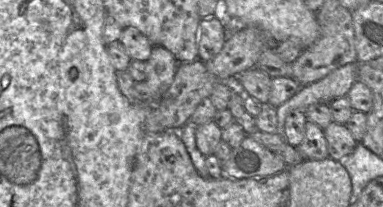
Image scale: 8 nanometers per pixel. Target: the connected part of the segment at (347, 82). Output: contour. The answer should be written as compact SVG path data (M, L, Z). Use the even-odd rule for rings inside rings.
M359 62L340 67L317 82L301 87L288 101L276 108L277 134L285 139L285 120L294 110L306 110L313 104L329 104L332 100L347 95L358 80Z

